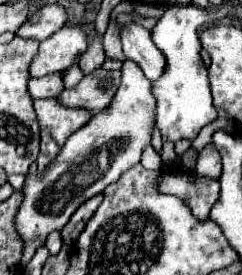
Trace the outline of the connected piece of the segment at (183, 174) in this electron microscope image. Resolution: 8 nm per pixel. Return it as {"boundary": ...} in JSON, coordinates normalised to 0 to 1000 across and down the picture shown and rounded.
{"boundary":[[[715,589],[657,625],[649,691],[748,720],[831,807],[864,793],[872,756],[905,735],[905,662],[822,640],[806,611],[764,611],[740,589]]]}

